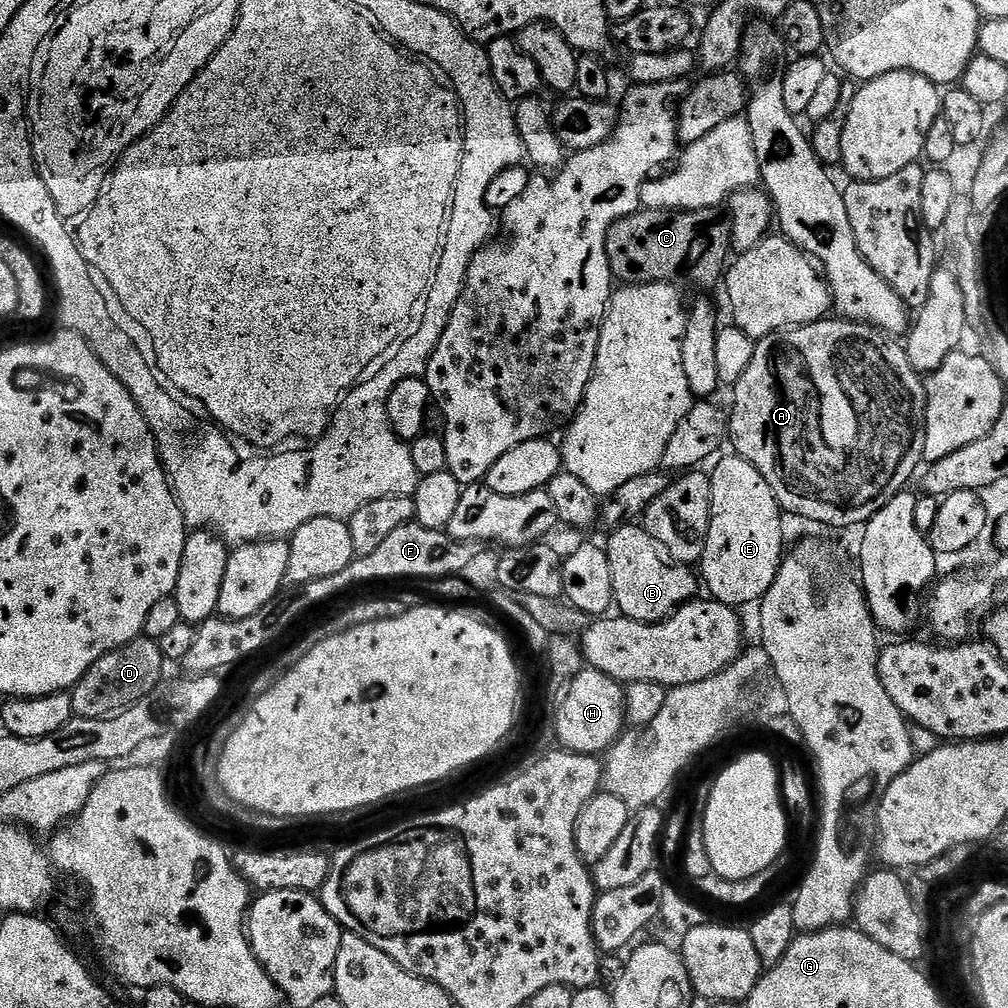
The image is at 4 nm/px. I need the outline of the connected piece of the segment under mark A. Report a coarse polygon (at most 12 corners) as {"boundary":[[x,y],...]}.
{"boundary":[[895,335],[756,341],[726,432],[785,513],[868,523],[924,460]]}

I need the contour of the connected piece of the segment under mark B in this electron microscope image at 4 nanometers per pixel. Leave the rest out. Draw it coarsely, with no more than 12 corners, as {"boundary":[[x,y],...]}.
{"boundary":[[643,527],[609,536],[612,599],[656,624],[697,595],[697,573],[665,562]]}

